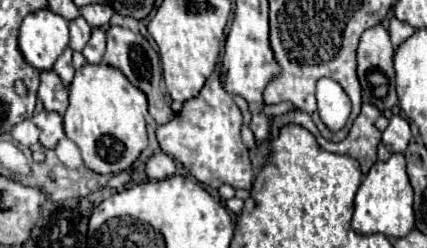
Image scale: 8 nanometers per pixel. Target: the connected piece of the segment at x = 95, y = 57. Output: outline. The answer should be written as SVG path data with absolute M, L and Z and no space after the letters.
M93 29L93 35L85 45L83 55L89 63L101 63L103 53L105 53L105 33L101 29Z

